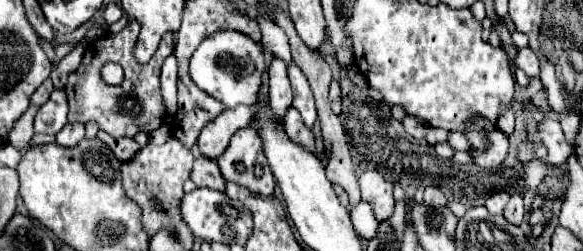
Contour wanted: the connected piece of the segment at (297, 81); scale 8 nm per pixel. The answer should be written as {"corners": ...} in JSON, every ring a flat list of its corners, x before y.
{"corners":[[289,66,289,80,293,86,293,106,299,110,303,122,307,128,315,126,317,120,317,108,315,108,315,100,311,94,311,88,307,84,305,74,299,70,299,66]]}

